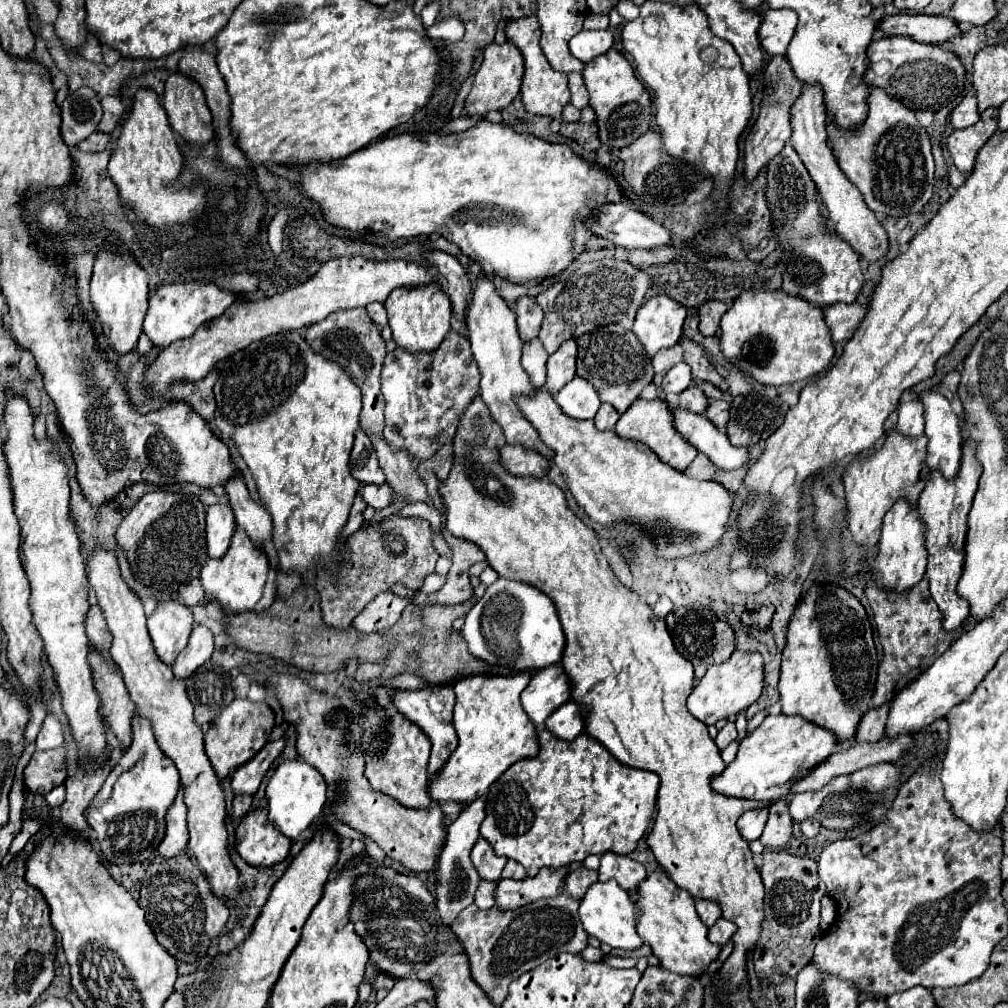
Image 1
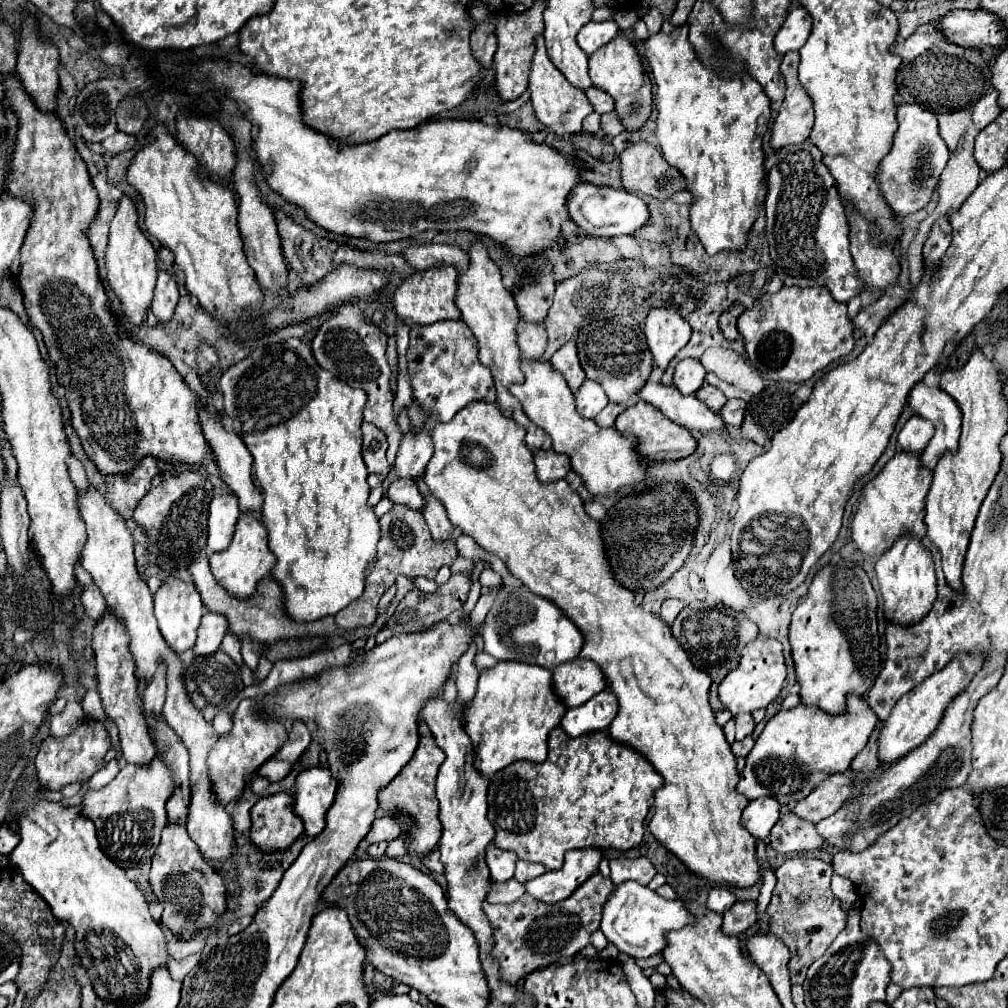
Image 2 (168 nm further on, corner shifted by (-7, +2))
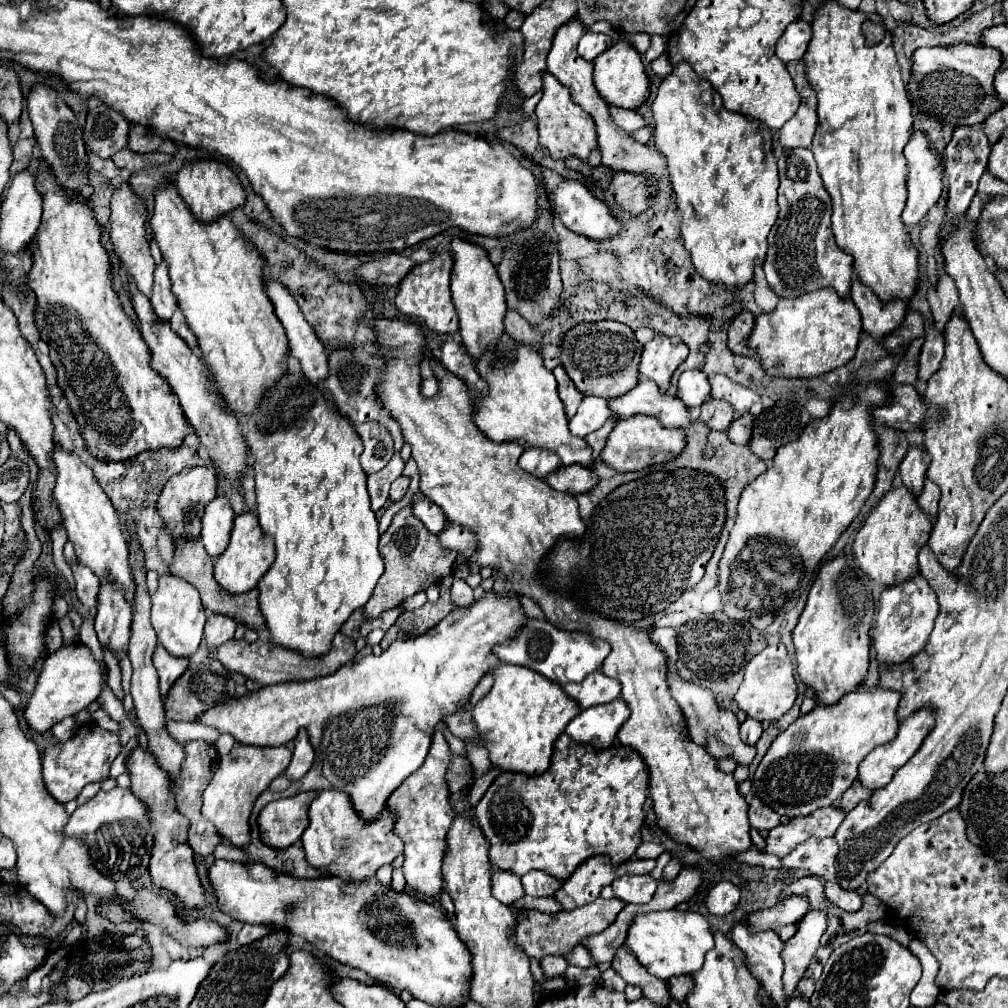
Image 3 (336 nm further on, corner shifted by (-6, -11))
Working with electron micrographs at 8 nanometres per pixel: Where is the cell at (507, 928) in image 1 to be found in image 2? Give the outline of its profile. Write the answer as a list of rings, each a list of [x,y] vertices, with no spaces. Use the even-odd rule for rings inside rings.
[[[597,871],[581,887],[577,887],[571,897],[559,903],[541,903],[529,895],[523,895],[509,905],[483,903],[483,913],[493,927],[495,943],[491,957],[499,963],[499,979],[515,985],[533,969],[547,967],[563,957],[573,957],[583,947],[587,947],[591,933],[599,929],[601,909],[613,887],[613,881],[609,877],[601,877]]]

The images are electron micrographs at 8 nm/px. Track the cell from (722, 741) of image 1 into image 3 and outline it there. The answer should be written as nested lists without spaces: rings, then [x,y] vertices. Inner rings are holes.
[[[746,718],[746,722],[740,724],[740,736],[746,744],[756,744],[760,734],[762,734],[762,724],[758,720]]]

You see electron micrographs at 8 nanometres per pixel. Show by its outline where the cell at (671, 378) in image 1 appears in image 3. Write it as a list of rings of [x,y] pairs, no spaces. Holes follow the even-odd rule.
[[[686,370],[678,380],[678,398],[688,406],[702,406],[710,396],[710,382],[704,372]]]

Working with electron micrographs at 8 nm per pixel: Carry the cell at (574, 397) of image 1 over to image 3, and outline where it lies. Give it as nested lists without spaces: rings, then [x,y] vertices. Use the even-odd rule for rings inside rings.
[[[584,396],[576,416],[570,420],[570,432],[584,438],[586,434],[598,430],[612,416],[608,404],[600,396]]]

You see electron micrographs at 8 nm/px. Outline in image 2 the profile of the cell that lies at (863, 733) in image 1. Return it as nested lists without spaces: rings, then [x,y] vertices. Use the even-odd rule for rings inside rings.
[[[877,723],[875,731],[871,733],[869,737],[869,743],[865,745],[863,751],[859,751],[859,755],[851,761],[851,769],[857,773],[857,775],[869,775],[873,773],[877,767],[879,767],[879,757],[877,757],[877,739],[879,739],[879,733],[881,733],[881,723]]]

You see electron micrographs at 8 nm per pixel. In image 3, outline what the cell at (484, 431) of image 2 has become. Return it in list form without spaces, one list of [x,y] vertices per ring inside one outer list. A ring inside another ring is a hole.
[[[378,318],[374,320],[374,336],[380,348],[380,356],[384,358],[386,366],[382,370],[382,380],[378,380],[374,392],[376,398],[382,402],[382,408],[400,424],[404,442],[412,448],[412,458],[420,468],[420,492],[438,504],[446,518],[454,524],[468,526],[478,534],[478,552],[476,562],[480,566],[490,566],[506,574],[508,586],[522,596],[532,598],[538,602],[542,612],[546,614],[548,622],[558,626],[560,630],[582,630],[596,638],[606,640],[612,646],[610,656],[602,664],[602,672],[618,672],[616,680],[622,684],[622,700],[630,706],[632,716],[618,732],[618,740],[622,746],[634,748],[648,766],[650,772],[650,798],[654,802],[654,812],[658,816],[658,826],[670,834],[672,838],[690,844],[692,848],[700,850],[704,856],[710,856],[716,862],[726,860],[728,852],[744,852],[752,846],[750,840],[750,824],[748,824],[748,804],[738,794],[738,785],[732,774],[724,774],[716,768],[716,758],[712,758],[702,746],[694,744],[688,736],[684,716],[676,704],[676,700],[668,692],[666,682],[666,658],[664,652],[652,644],[646,632],[636,628],[628,628],[622,622],[614,622],[592,612],[580,608],[580,604],[570,594],[560,594],[548,588],[540,576],[540,562],[552,550],[560,536],[578,538],[584,534],[586,526],[578,514],[578,502],[574,496],[566,492],[558,492],[550,488],[544,480],[524,472],[518,466],[518,458],[524,452],[524,446],[518,442],[502,442],[496,444],[488,440],[472,422],[472,406],[470,406],[470,392],[468,386],[448,372],[442,364],[434,364],[434,376],[440,384],[436,398],[426,398],[420,392],[422,376],[420,376],[420,362],[424,358],[432,360],[426,350],[426,340],[420,324],[408,320],[388,320]]]

